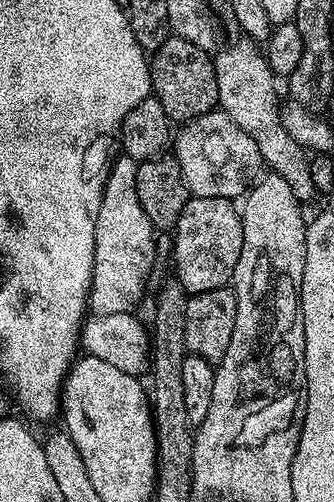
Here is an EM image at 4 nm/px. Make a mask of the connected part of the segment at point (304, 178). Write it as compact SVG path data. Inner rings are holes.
M238 38L231 45L220 47L214 53L215 73L217 74L218 107L229 115L257 142L257 150L261 150L264 165L274 175L285 178L289 182L289 190L293 190L300 204L310 205L311 199L317 196L311 177L311 161L305 149L285 130L279 117L281 100L275 97L277 77L271 71L266 55L254 40Z

